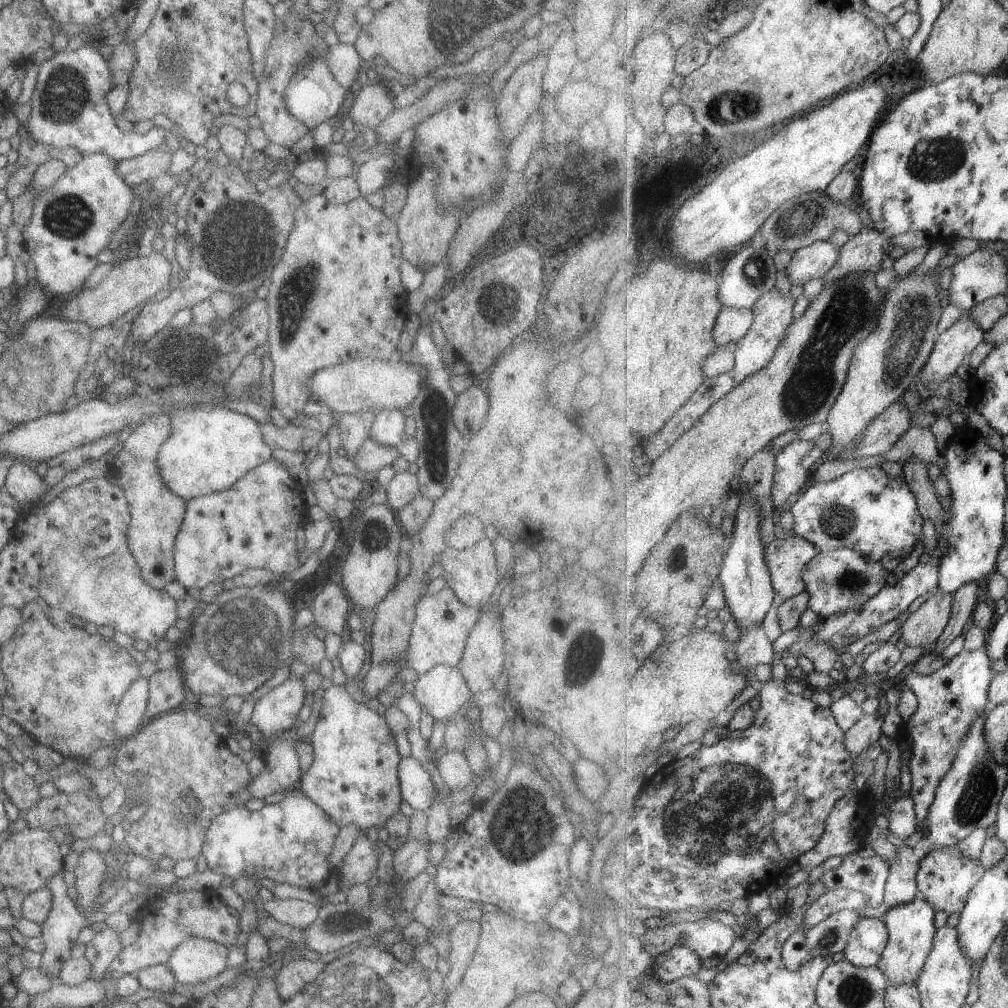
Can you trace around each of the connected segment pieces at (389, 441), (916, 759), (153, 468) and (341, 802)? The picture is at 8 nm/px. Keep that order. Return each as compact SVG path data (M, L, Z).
M397 409L375 412L368 437L377 444L395 447L404 438L405 414Z
M987 646L971 652L963 650L941 669L929 676L911 672L904 680L918 697L919 708L916 714L905 725L913 740L910 757L912 787L909 792L914 799L916 815L920 823L927 820L931 806L935 802L936 791L957 760L959 750L979 716L989 712L989 690L996 672L991 665Z
M167 414L149 416L143 422L139 422L139 424L132 427L131 433L121 442L121 448L113 454L113 460L111 460L111 465L117 468L117 486L123 492L128 504L130 521L125 536L127 546L129 546L129 554L133 556L135 564L139 567L141 578L151 588L157 589L163 589L167 582L173 581L172 554L174 538L180 527L185 508L185 501L165 488L165 485L159 478L159 472L157 472L157 462L155 462L157 460L157 452L159 452L159 446L167 440L169 432L171 432L171 422L169 422Z
M331 685L325 689L320 702L315 728L305 739L311 745L312 761L300 775L295 789L309 797L339 829L351 824L358 828L360 834L365 834L371 826L381 828L392 814L399 811L399 802L402 801L396 773L400 756L394 735L384 717L369 709L365 702L354 702L344 686Z

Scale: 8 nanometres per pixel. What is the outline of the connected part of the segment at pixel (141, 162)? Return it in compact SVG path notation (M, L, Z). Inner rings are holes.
M165 141L161 142L159 146L147 150L144 154L121 160L115 166L115 174L129 187L157 178L166 173L167 166L171 162L172 151Z

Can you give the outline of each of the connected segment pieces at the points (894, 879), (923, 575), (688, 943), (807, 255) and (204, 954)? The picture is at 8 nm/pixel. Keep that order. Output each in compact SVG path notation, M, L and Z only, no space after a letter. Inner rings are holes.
M887 838L874 841L871 844L875 848L877 855L885 858L889 862L891 873L886 885L886 896L884 908L893 908L899 904L909 904L919 895L920 891L916 880L919 873L919 857L913 848L906 845L897 847L891 844Z
M930 561L926 564L919 564L914 567L902 579L896 581L894 586L885 586L877 596L867 600L861 610L849 610L847 614L835 614L826 619L819 618L817 624L813 626L816 632L817 640L825 640L829 644L833 644L835 648L841 652L848 648L853 642L857 642L859 638L867 636L869 632L877 630L879 626L888 624L893 620L897 620L903 612L909 611L909 606L925 594L933 594L939 589L940 568L937 561Z
M711 918L681 921L674 925L670 924L668 928L653 930L653 932L655 934L651 934L649 931L649 940L647 940L647 944L644 944L653 956L664 953L655 952L655 946L657 946L655 940L659 934L659 942L663 942L661 946L665 946L668 950L677 945L691 948L693 952L701 956L708 967L723 961L725 954L731 950L731 946L737 939L735 930L731 926Z
M817 241L795 252L786 268L791 285L805 286L815 278L824 276L836 266L840 248L827 241Z
M187 937L175 946L165 964L175 983L203 983L227 968L228 949L207 939Z

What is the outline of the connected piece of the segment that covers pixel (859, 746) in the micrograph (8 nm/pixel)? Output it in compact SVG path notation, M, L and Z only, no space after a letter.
M878 711L873 714L864 713L863 718L846 732L845 746L853 757L862 756L869 746L873 746L881 738L881 734L885 734L884 717Z

